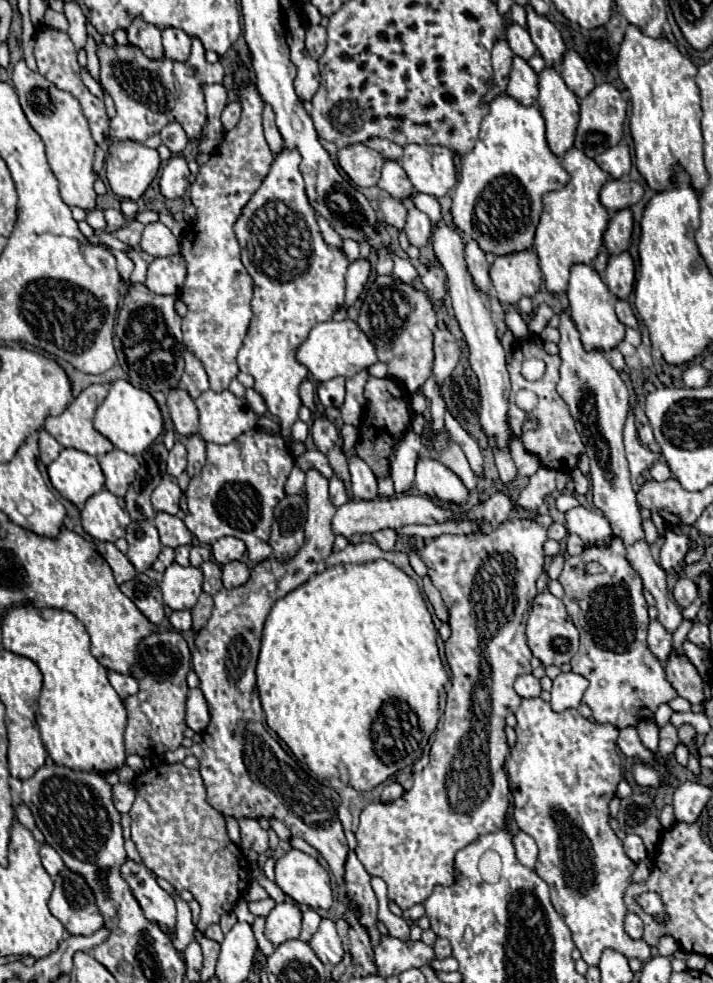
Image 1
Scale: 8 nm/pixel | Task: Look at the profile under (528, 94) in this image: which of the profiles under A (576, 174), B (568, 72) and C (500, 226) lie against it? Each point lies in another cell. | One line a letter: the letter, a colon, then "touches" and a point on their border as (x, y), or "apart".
A: apart
B: apart
C: touches (518, 100)

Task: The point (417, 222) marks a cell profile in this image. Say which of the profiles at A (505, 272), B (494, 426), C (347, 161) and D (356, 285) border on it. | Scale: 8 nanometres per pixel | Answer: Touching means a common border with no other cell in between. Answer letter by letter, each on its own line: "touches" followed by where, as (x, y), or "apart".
A: apart
B: touches (426, 215)
C: apart
D: apart

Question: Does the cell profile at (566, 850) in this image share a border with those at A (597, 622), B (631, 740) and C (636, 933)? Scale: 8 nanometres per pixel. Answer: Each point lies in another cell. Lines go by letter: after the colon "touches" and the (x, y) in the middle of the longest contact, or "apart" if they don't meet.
A: touches (605, 723)
B: touches (616, 741)
C: touches (626, 932)

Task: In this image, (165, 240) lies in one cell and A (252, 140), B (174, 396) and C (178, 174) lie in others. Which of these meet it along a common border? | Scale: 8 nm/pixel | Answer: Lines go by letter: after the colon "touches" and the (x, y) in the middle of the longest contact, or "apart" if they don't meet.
A: touches (179, 245)
B: apart
C: apart

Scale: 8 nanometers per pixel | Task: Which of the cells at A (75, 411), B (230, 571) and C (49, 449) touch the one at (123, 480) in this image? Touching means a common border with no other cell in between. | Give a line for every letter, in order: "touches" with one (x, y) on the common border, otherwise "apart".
A: touches (106, 452)
B: apart
C: apart

